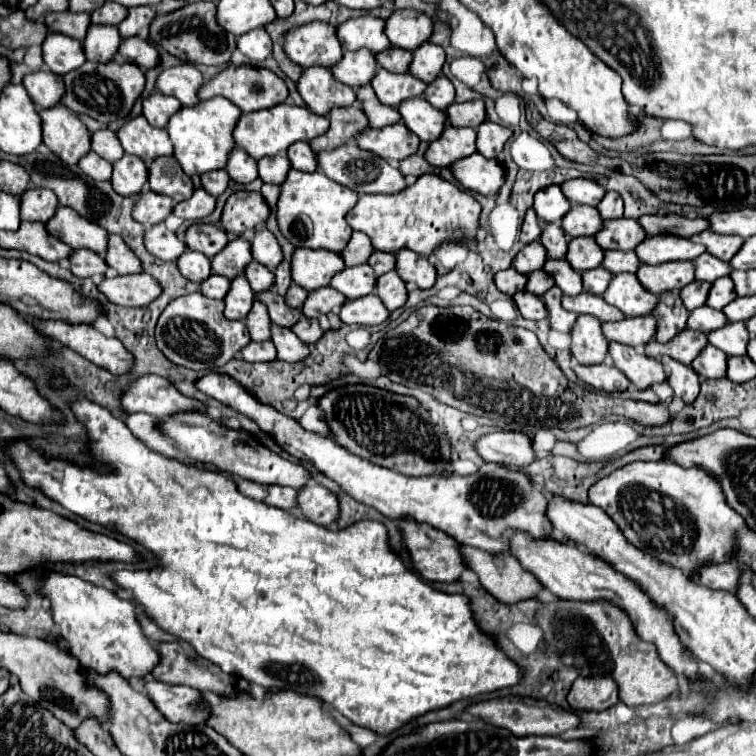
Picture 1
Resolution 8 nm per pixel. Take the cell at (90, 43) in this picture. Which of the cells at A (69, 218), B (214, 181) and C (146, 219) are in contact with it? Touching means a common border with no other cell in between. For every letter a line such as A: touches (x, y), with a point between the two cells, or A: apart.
A: apart
B: apart
C: apart

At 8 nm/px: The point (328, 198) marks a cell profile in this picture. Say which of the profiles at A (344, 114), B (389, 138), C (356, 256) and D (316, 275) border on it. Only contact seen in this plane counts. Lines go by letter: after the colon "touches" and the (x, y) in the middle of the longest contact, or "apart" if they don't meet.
A: apart
B: apart
C: touches (347, 241)
D: touches (317, 248)

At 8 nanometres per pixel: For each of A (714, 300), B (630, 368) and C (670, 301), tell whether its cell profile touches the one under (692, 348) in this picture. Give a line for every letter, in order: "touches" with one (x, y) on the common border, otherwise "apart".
A: apart
B: touches (649, 355)
C: touches (671, 339)

